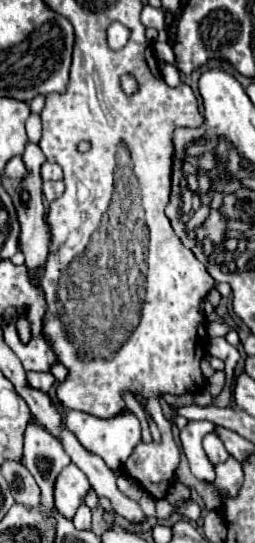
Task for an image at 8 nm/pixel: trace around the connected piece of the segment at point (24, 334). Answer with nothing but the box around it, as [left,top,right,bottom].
[16,312,30,344]

